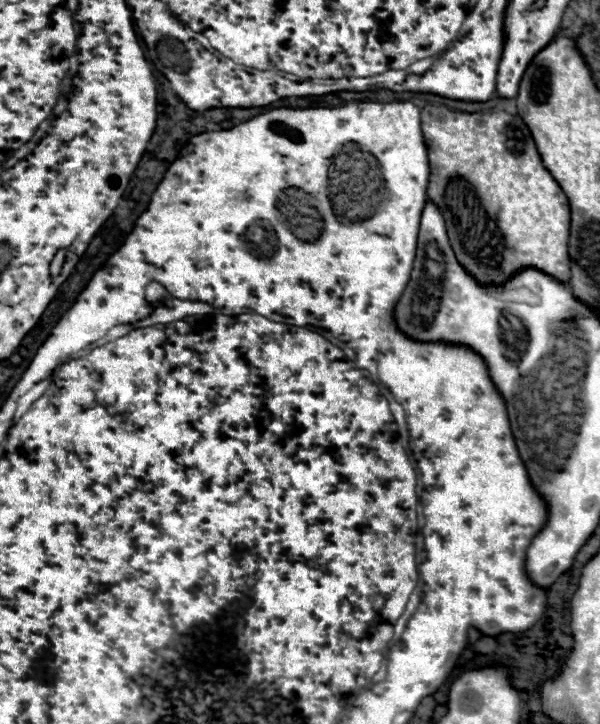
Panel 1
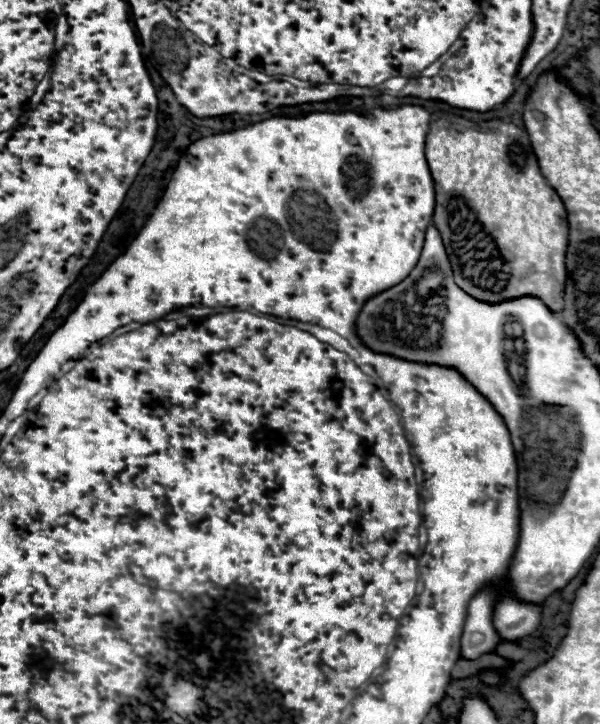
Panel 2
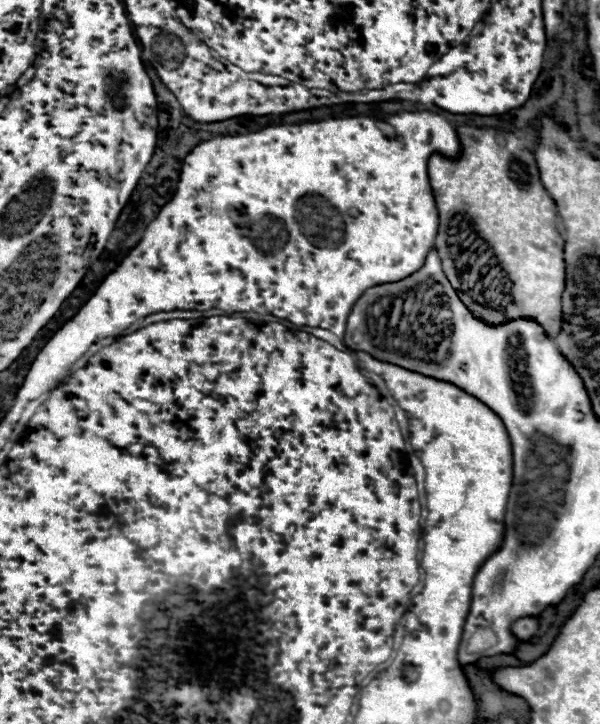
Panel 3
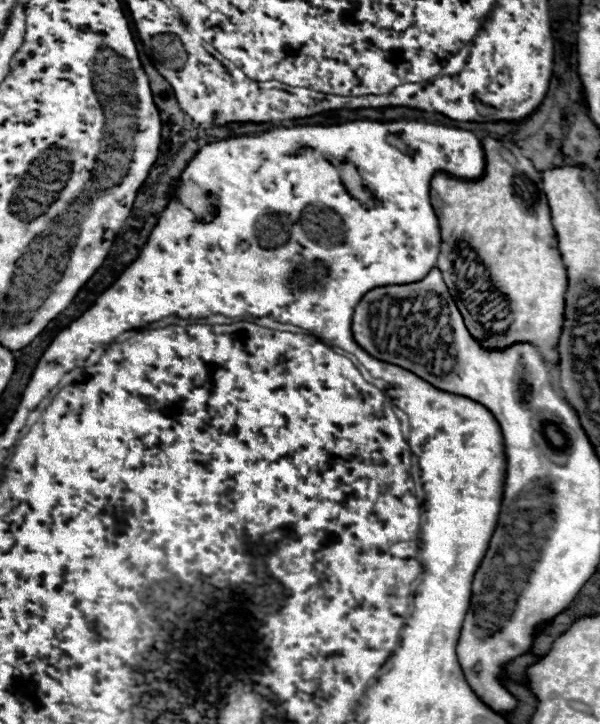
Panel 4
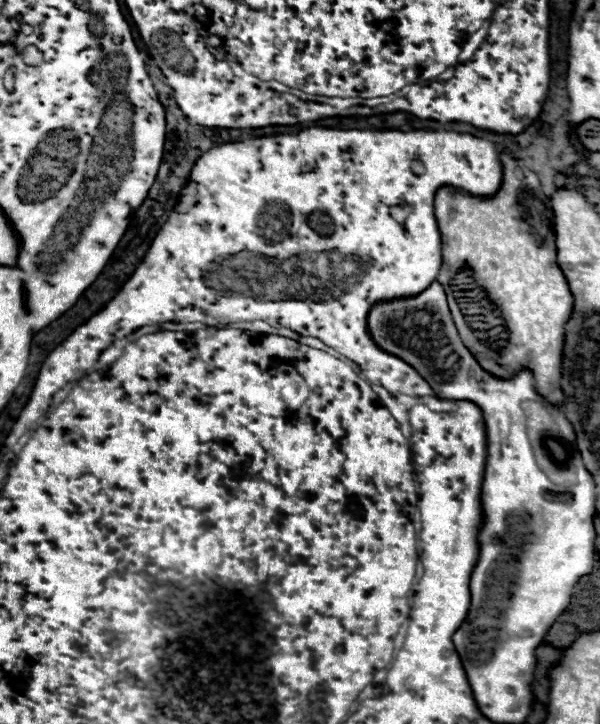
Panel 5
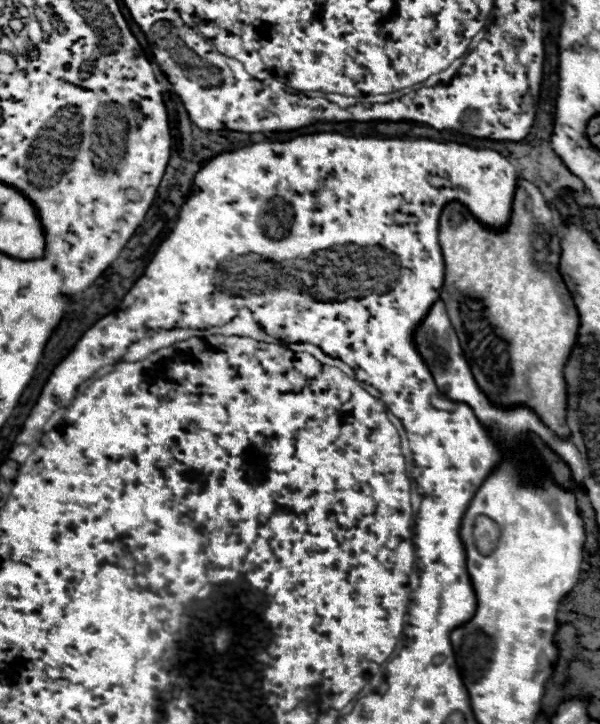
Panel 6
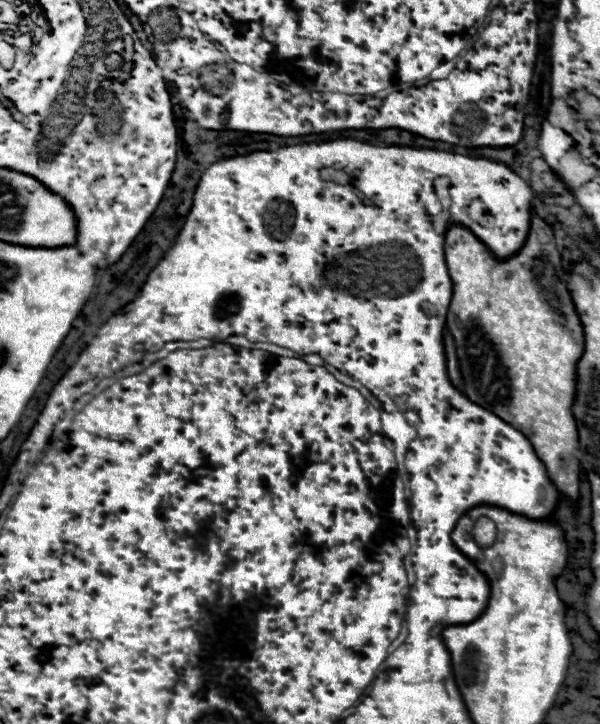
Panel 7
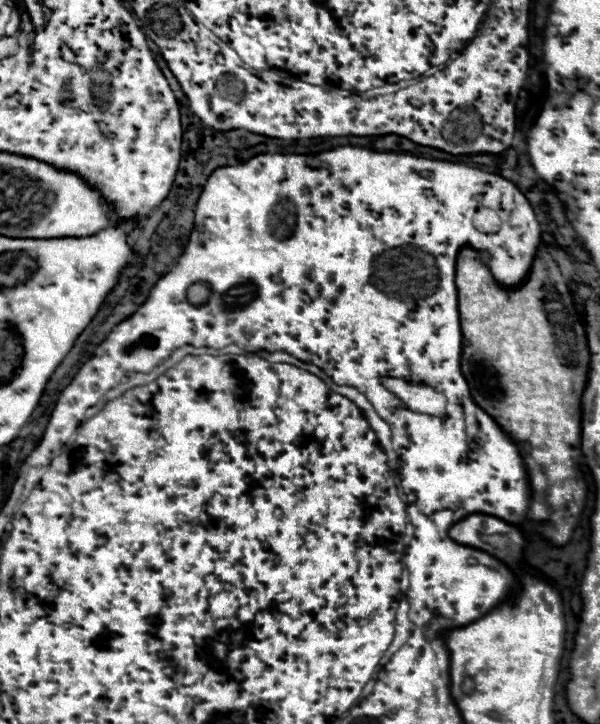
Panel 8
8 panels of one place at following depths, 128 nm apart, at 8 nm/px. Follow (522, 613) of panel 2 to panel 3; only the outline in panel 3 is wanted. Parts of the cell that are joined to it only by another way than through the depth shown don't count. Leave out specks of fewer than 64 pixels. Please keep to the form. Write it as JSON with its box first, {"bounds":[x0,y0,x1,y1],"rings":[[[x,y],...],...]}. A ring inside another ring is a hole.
{"bounds":[512,618,538,640],"rings":[[[520,618],[512,624],[512,632],[520,638],[520,640],[528,640],[536,634],[538,630],[538,618]]]}

